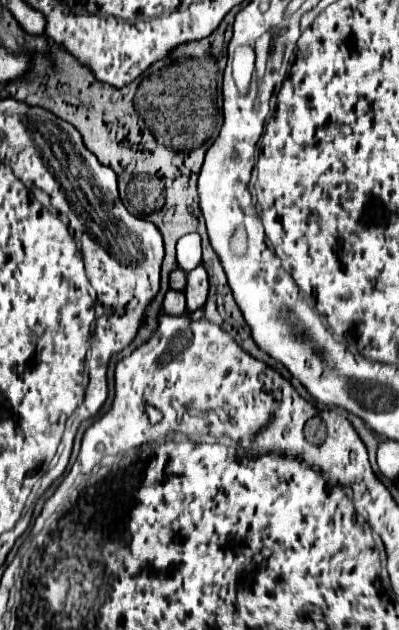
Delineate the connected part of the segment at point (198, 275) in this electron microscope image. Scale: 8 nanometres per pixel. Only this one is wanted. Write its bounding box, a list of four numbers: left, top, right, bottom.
[184,266,208,314]

